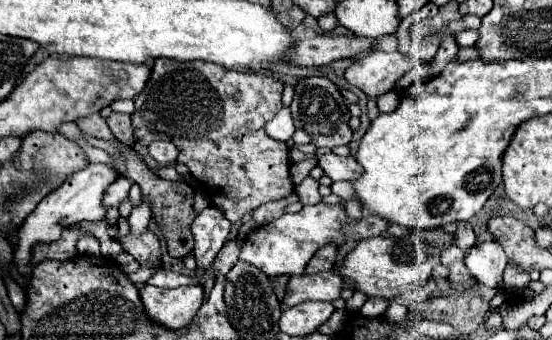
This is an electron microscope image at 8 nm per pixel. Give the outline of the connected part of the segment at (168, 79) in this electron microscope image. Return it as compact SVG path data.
M155 60L151 78L147 80L143 92L139 92L135 98L135 112L131 114L133 136L145 144L153 140L173 142L179 150L177 162L189 166L191 174L209 186L209 190L213 190L213 194L207 194L209 202L221 208L229 222L237 222L261 204L287 198L295 190L289 176L287 144L269 138L263 128L265 122L269 122L279 112L279 108L283 108L281 92L283 82L267 74L231 72L217 64L207 64L201 60L191 64Z

